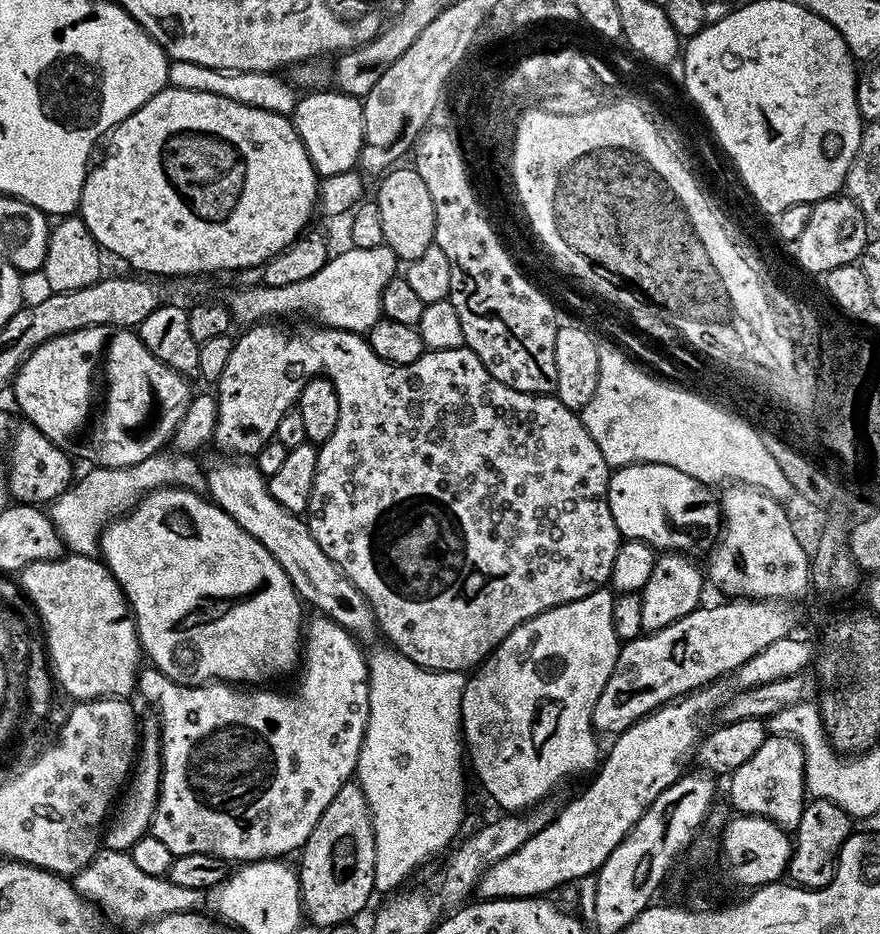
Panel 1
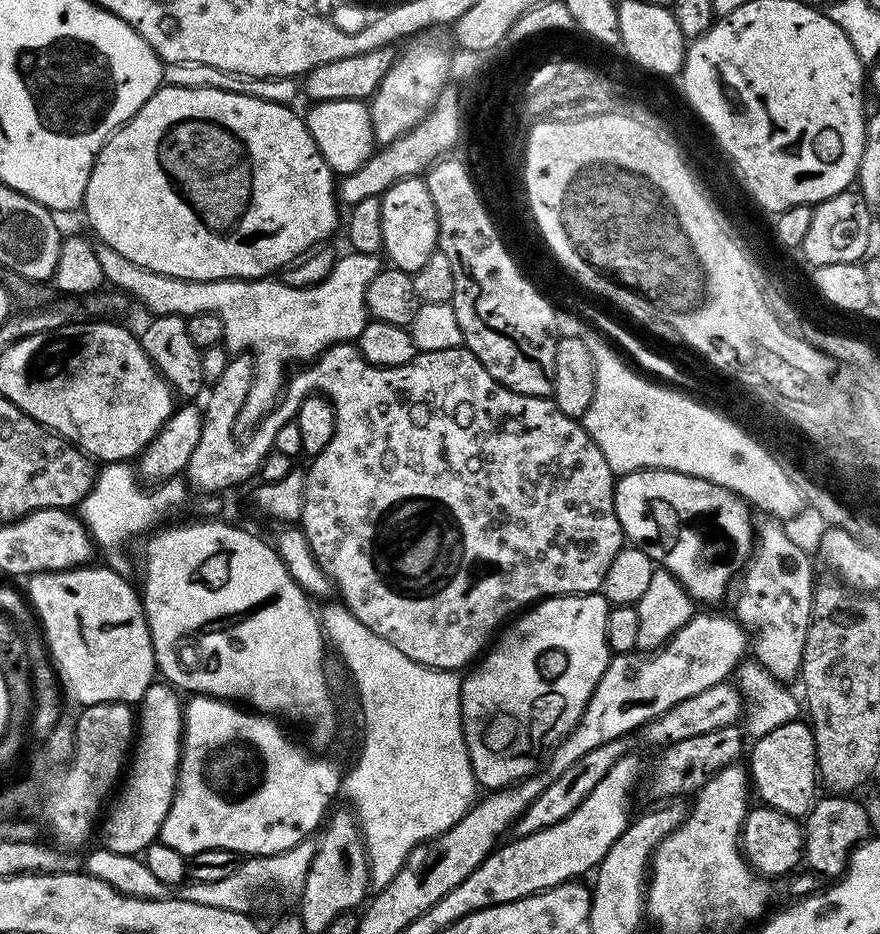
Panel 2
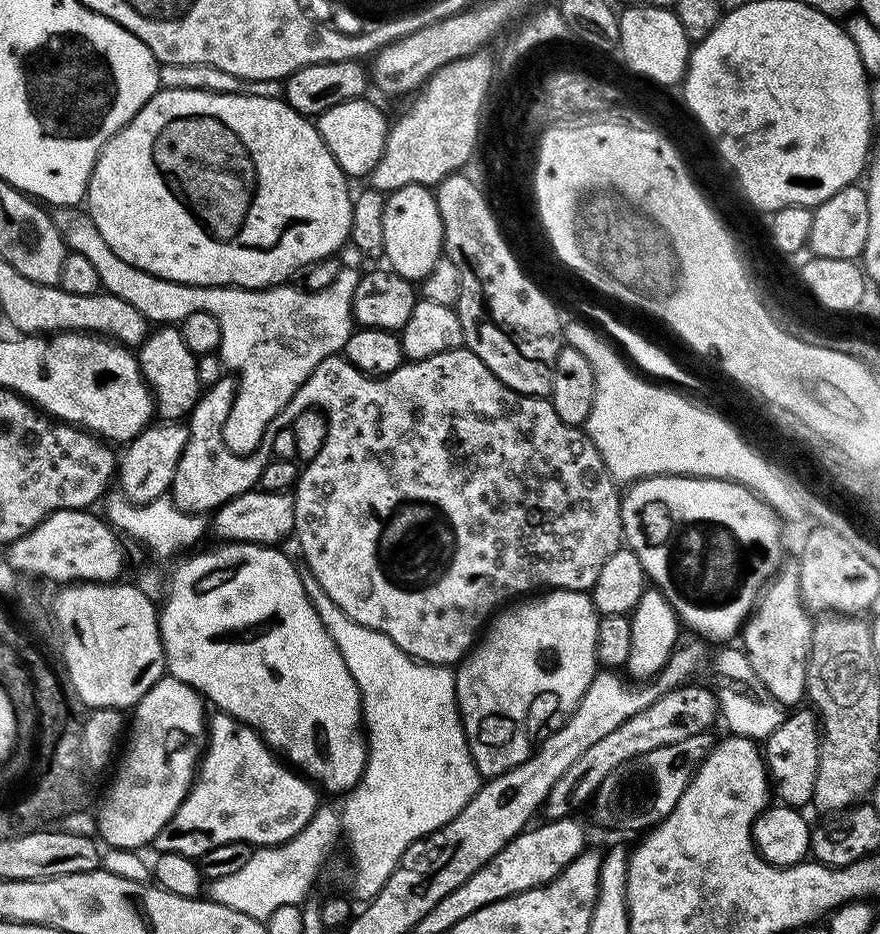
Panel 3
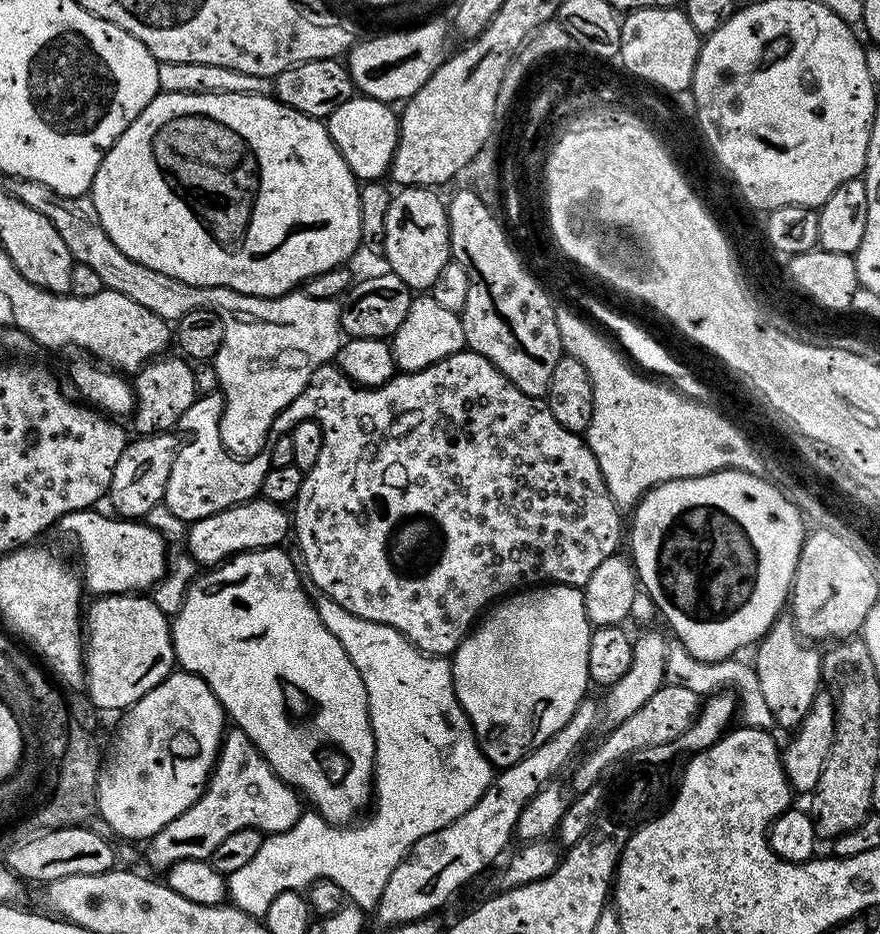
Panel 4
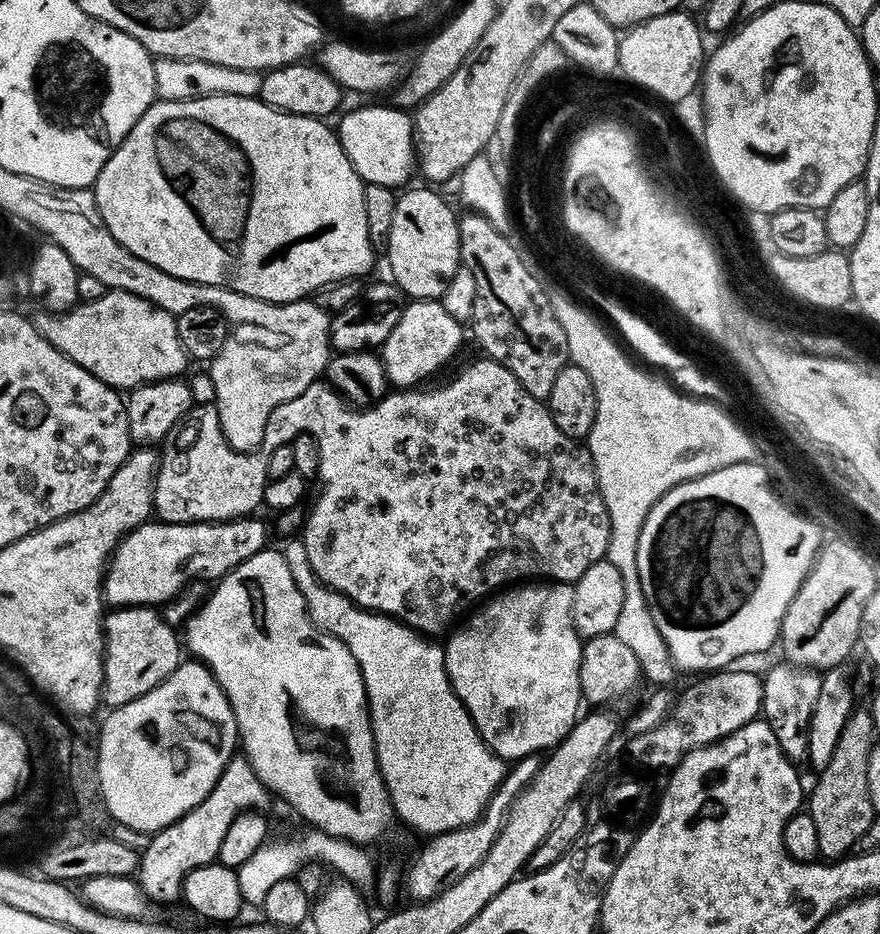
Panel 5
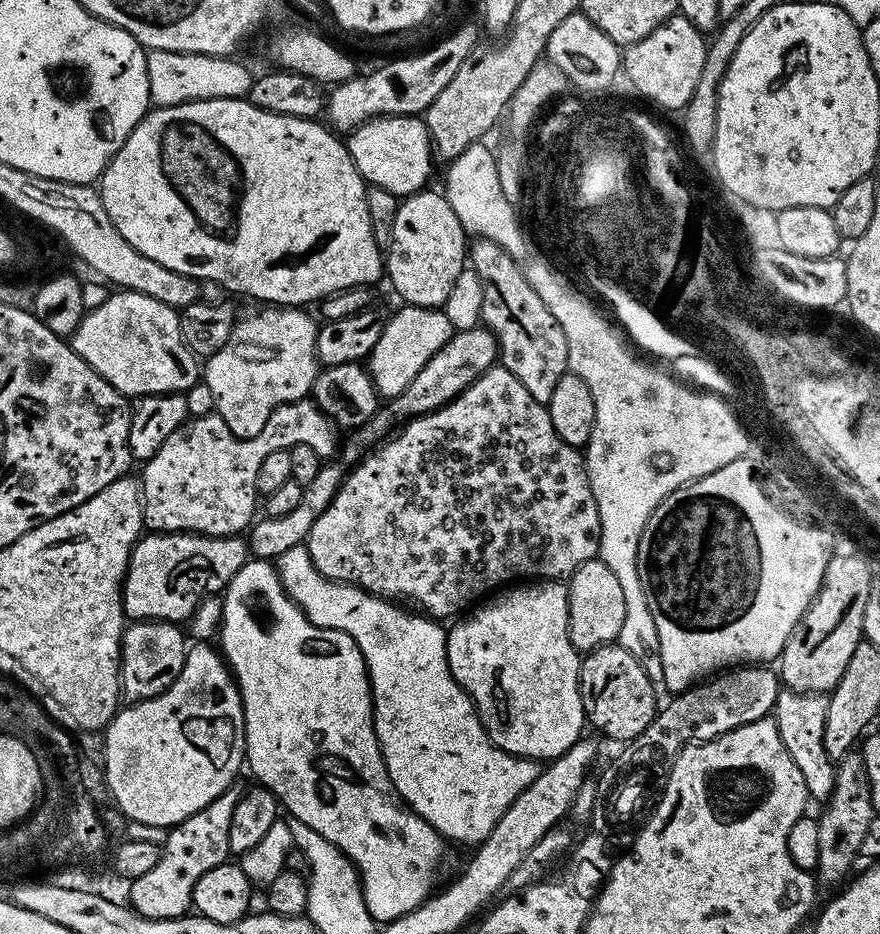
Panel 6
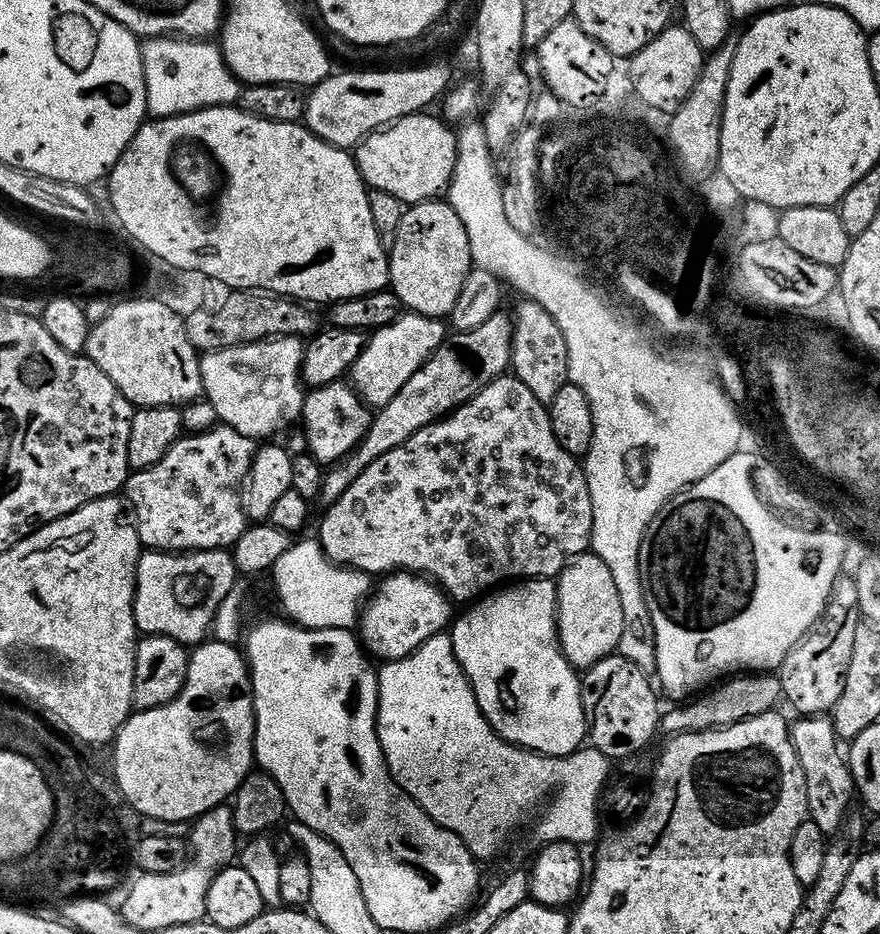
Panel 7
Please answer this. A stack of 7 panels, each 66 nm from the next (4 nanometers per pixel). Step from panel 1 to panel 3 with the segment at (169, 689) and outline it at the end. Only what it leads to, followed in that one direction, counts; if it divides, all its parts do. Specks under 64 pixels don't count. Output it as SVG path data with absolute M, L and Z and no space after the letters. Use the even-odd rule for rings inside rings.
M216 714L206 724L206 743L192 788L186 794L182 806L178 806L178 810L170 818L170 822L166 822L166 826L162 826L157 834L154 841L155 851L199 858L215 847L230 843L246 843L251 846L285 844L317 815L319 795L321 793L317 785L282 762L281 757L269 748L250 725L235 720L233 716Z

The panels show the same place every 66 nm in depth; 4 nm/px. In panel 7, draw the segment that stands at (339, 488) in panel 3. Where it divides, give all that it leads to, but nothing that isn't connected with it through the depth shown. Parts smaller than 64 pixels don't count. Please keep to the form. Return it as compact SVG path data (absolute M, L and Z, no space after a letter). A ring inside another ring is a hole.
M503 374L491 380L464 404L456 406L443 418L418 429L397 448L371 462L354 478L353 484L325 509L324 514L320 520L318 539L320 548L332 563L355 568L357 572L365 574L373 574L372 572L387 574L397 570L423 574L435 580L456 602L472 599L475 601L489 590L517 578L555 578L560 575L560 571L569 560L589 551L592 542L590 490L581 461L566 450L562 450L558 438L554 438L546 405L538 402L538 398L530 394L530 389L515 374ZM220 422L215 428L208 428L204 432L181 435L180 439L172 443L170 450L166 450L166 454L162 454L162 458L154 462L154 466L129 471L122 496L130 509L141 545L145 549L161 552L231 549L246 527L238 485L252 469L257 447L257 441L251 436L243 436L239 427Z

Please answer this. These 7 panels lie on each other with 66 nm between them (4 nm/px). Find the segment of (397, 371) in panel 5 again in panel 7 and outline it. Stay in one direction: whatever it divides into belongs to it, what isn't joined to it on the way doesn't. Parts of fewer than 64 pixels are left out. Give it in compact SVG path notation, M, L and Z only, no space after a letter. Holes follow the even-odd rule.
M405 311L394 322L375 329L367 337L362 354L352 363L350 383L360 394L360 399L369 406L381 406L390 402L402 384L446 339L445 321L435 316L423 316Z

